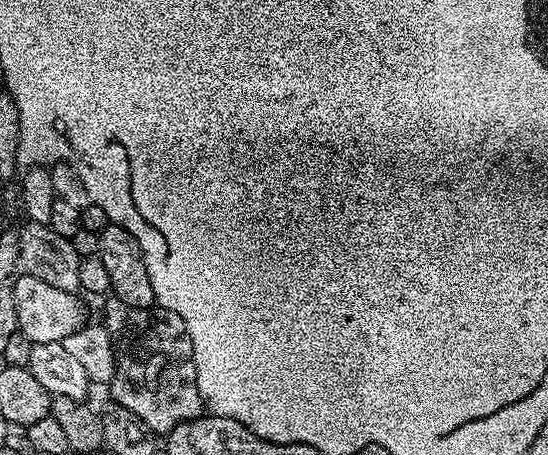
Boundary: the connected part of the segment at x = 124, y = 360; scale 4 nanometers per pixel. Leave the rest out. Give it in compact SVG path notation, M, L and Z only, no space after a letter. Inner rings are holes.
M112 296L106 297L104 302L103 325L117 354L117 367L111 383L112 401L127 408L127 412L135 412L135 416L139 416L143 424L158 436L167 436L179 424L201 417L206 404L199 392L187 324L183 324L175 312L156 304L131 308L131 304L123 304L123 300Z

